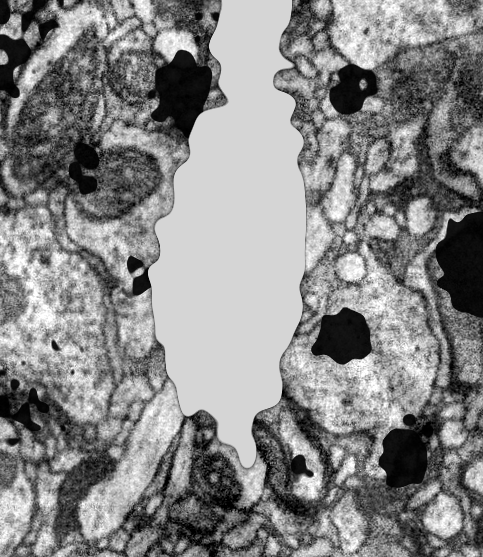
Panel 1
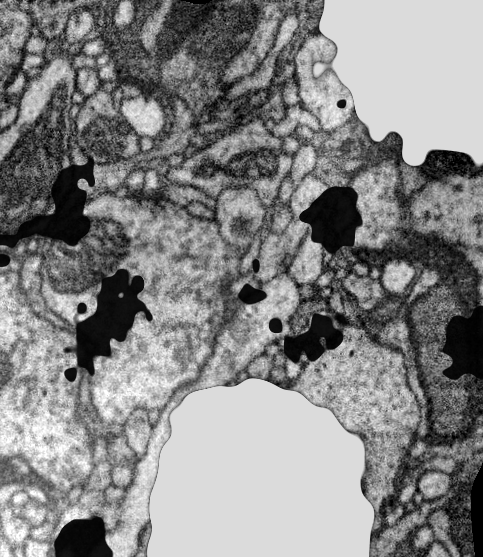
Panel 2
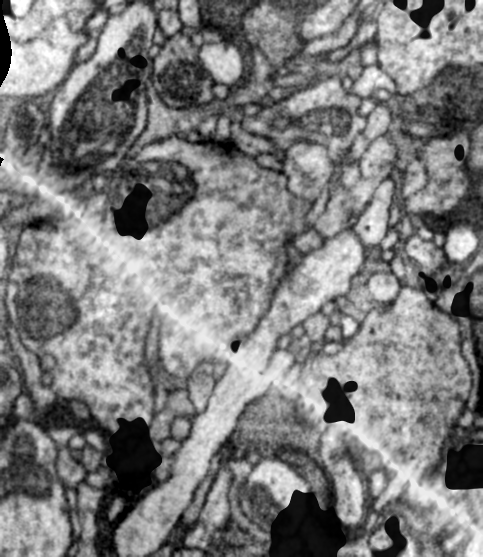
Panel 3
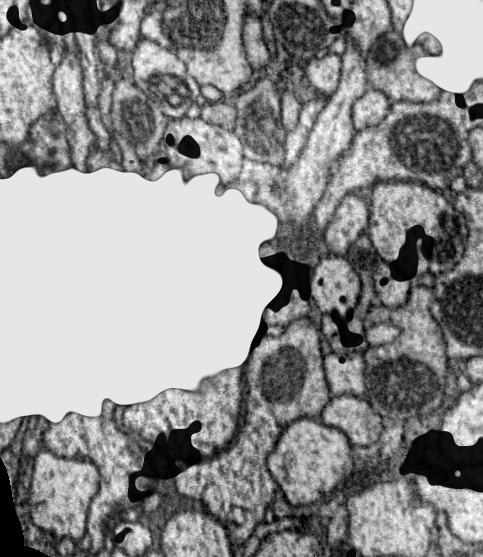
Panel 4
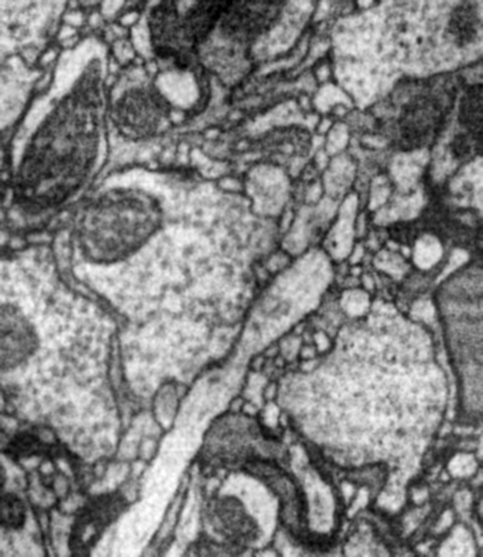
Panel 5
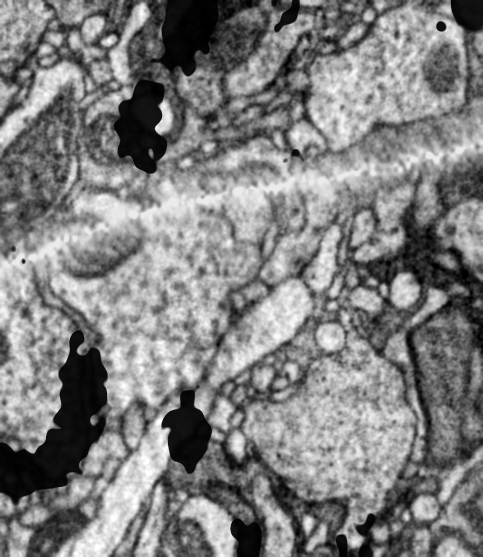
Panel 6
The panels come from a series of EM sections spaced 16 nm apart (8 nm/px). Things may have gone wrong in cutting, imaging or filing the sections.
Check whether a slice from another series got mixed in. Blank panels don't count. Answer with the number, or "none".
4

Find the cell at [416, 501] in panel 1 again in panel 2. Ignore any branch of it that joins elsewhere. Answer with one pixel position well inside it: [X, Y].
[424, 536]

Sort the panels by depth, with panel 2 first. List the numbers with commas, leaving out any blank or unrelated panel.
2, 3, 5, 6, 1

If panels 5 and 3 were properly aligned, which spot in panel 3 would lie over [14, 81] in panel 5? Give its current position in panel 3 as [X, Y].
[59, 44]

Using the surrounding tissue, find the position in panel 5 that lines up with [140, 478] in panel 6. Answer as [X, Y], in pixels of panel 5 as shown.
[176, 457]

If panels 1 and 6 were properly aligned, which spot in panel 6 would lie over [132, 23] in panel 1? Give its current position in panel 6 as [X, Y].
[109, 86]

